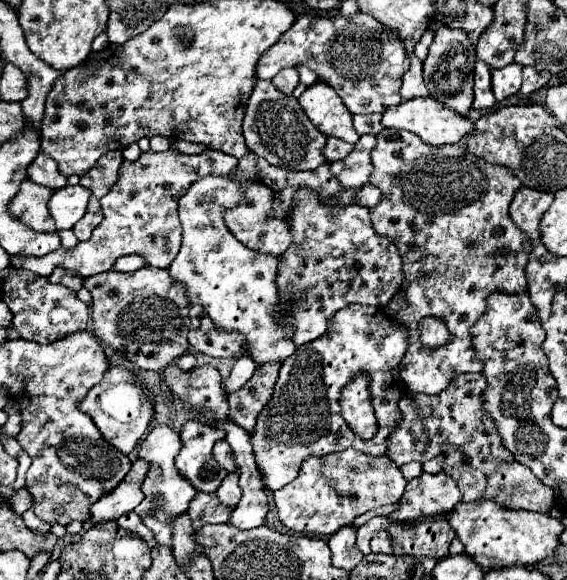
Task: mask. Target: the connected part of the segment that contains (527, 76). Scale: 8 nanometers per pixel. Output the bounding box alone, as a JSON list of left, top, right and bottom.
[521,66,551,94]

